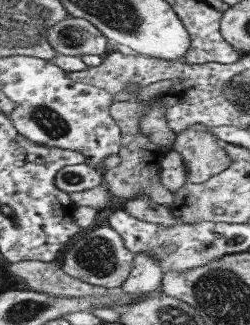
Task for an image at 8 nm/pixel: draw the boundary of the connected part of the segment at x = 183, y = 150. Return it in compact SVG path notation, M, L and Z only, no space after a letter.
M194 123L185 131L176 134L173 150L184 159L188 181L191 183L203 183L232 164L231 156L227 154L225 147L221 146L221 141L205 128L207 126Z

